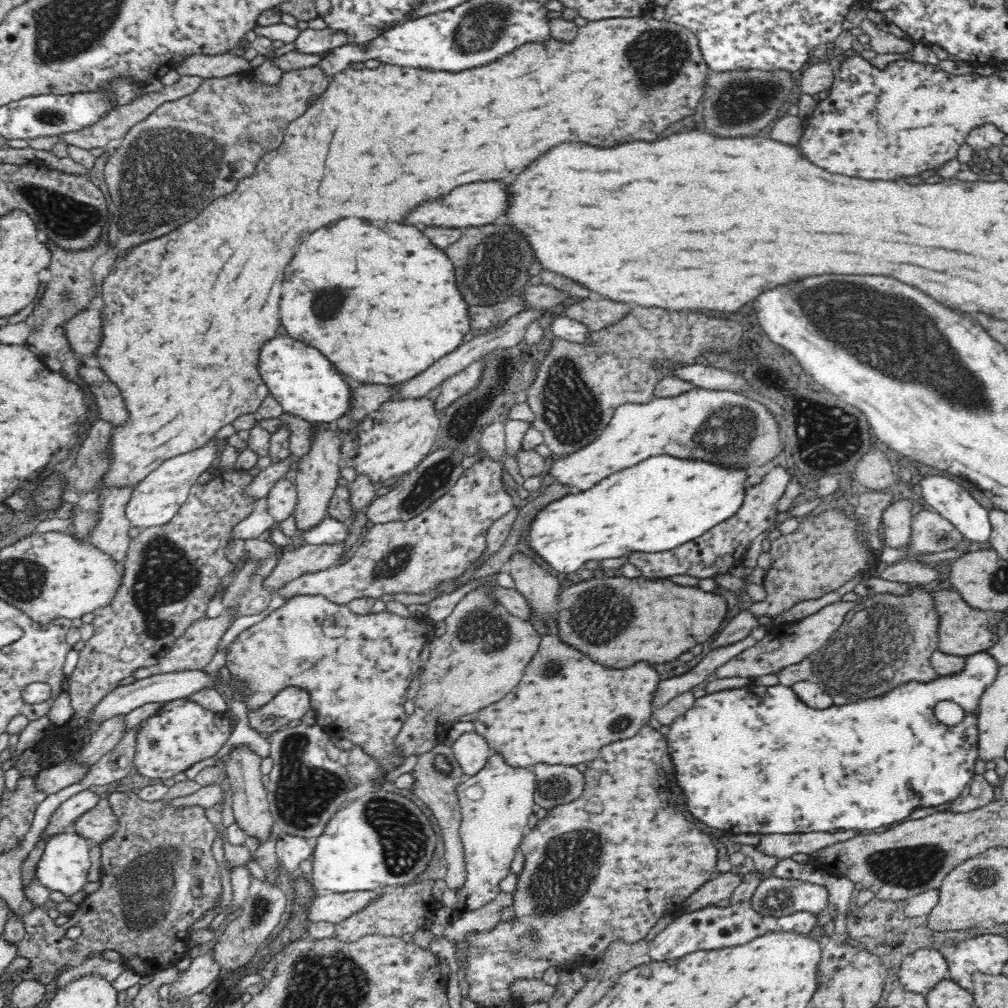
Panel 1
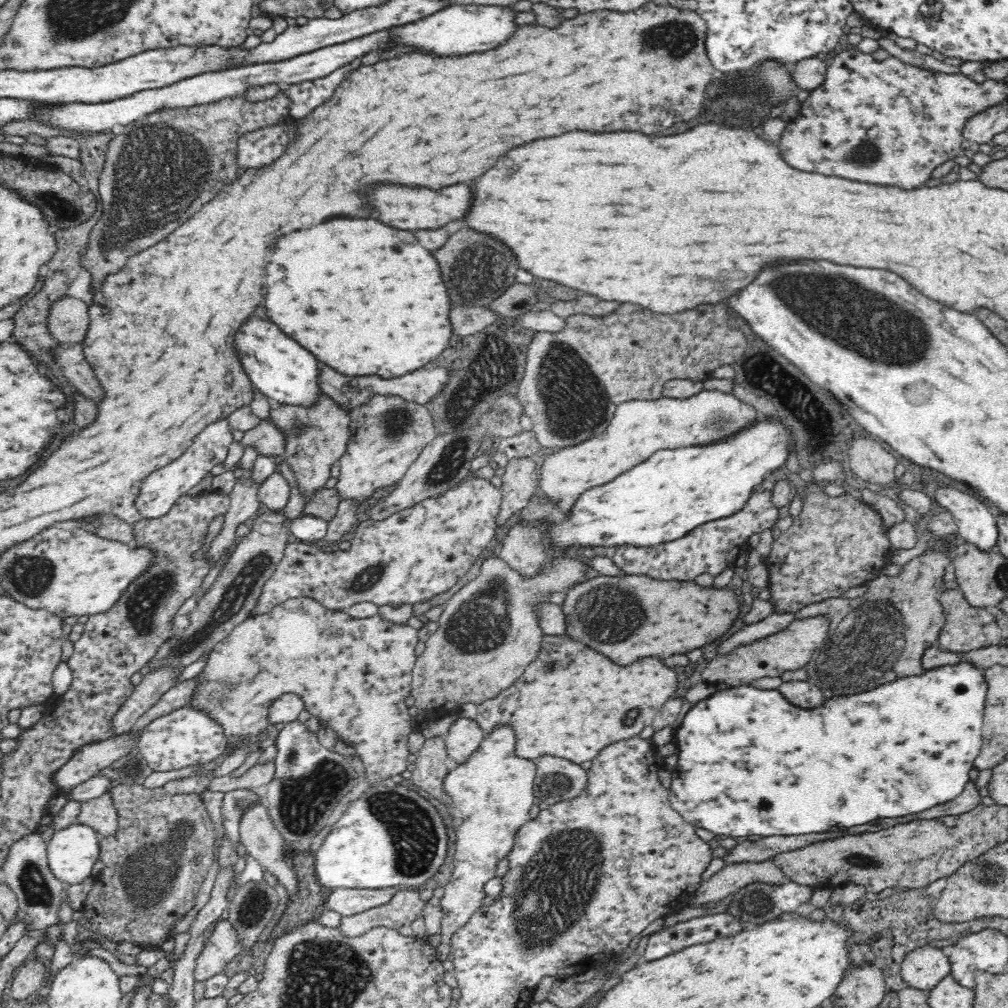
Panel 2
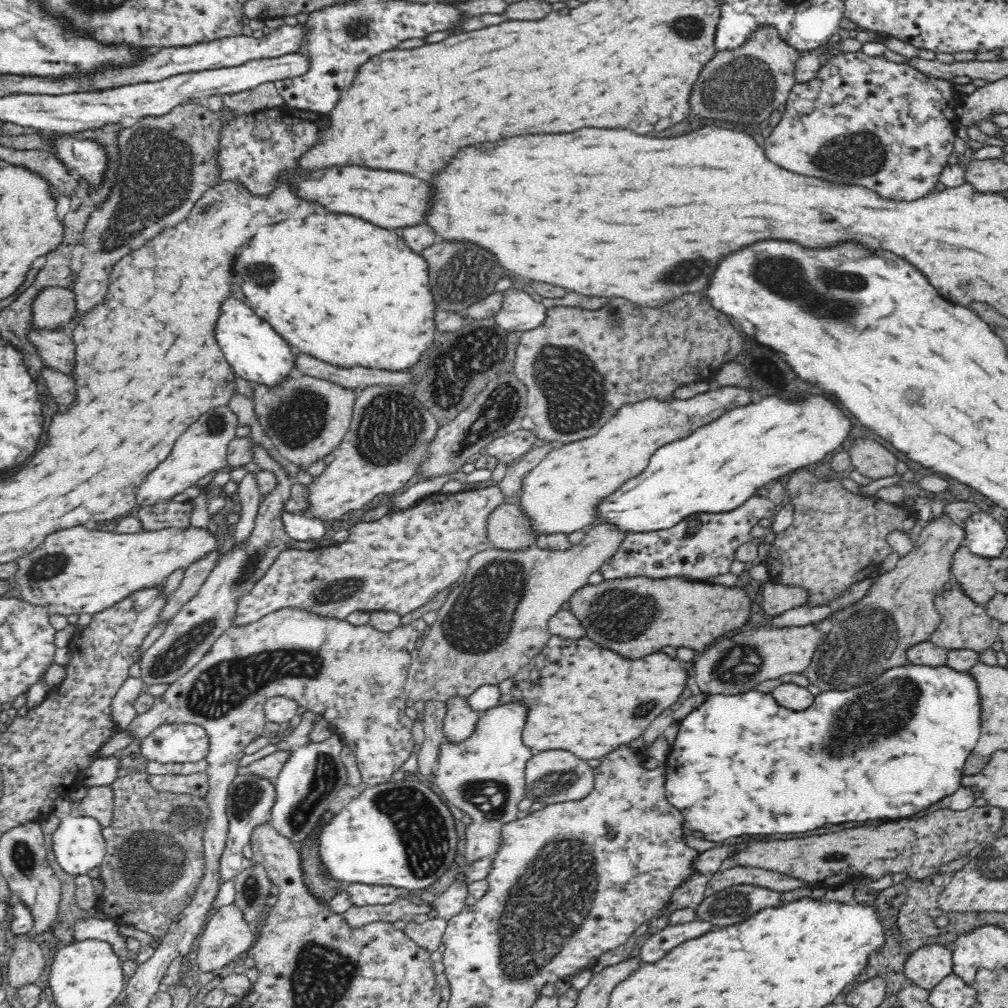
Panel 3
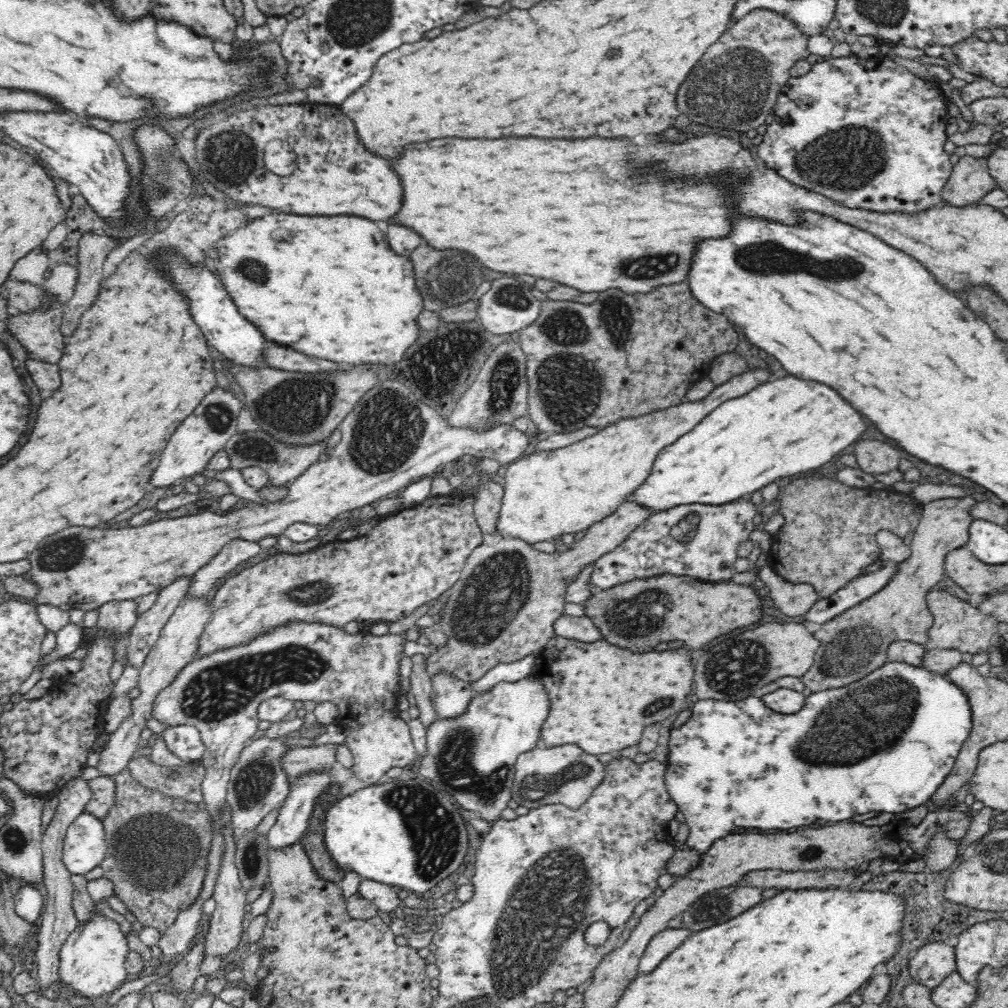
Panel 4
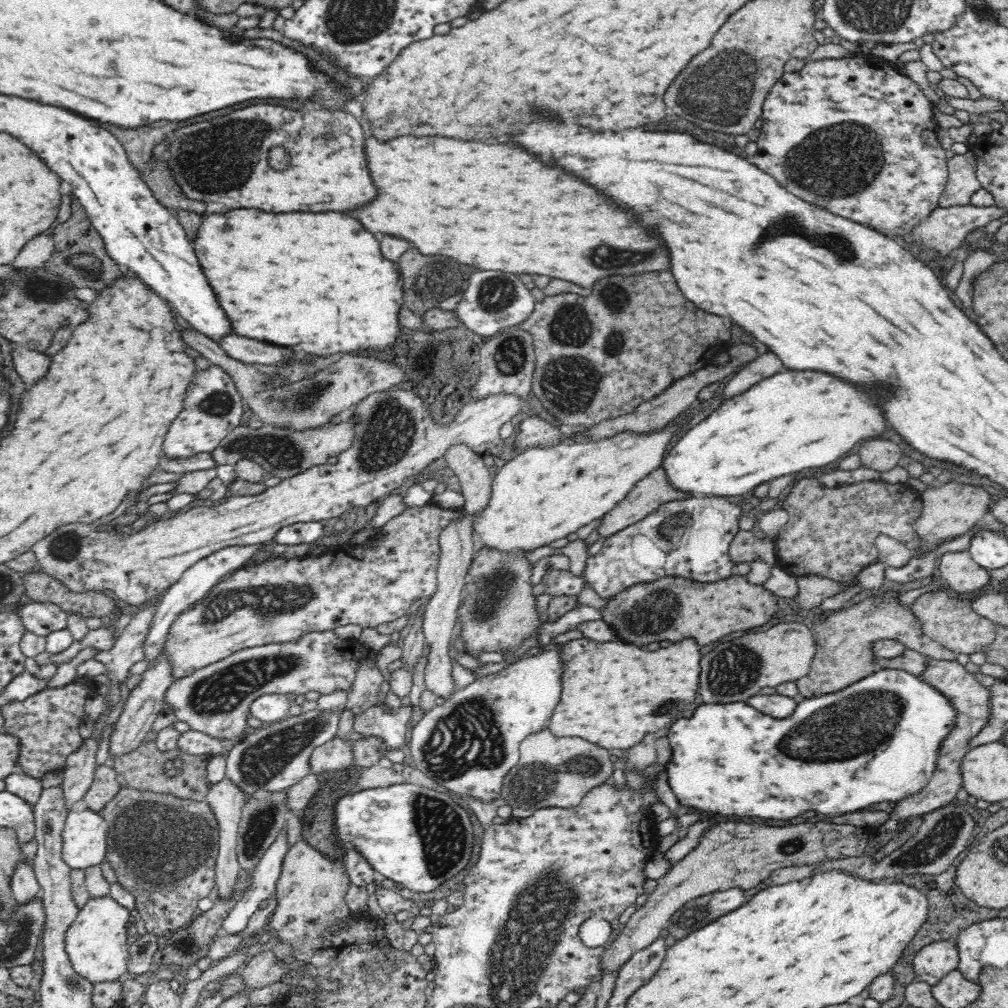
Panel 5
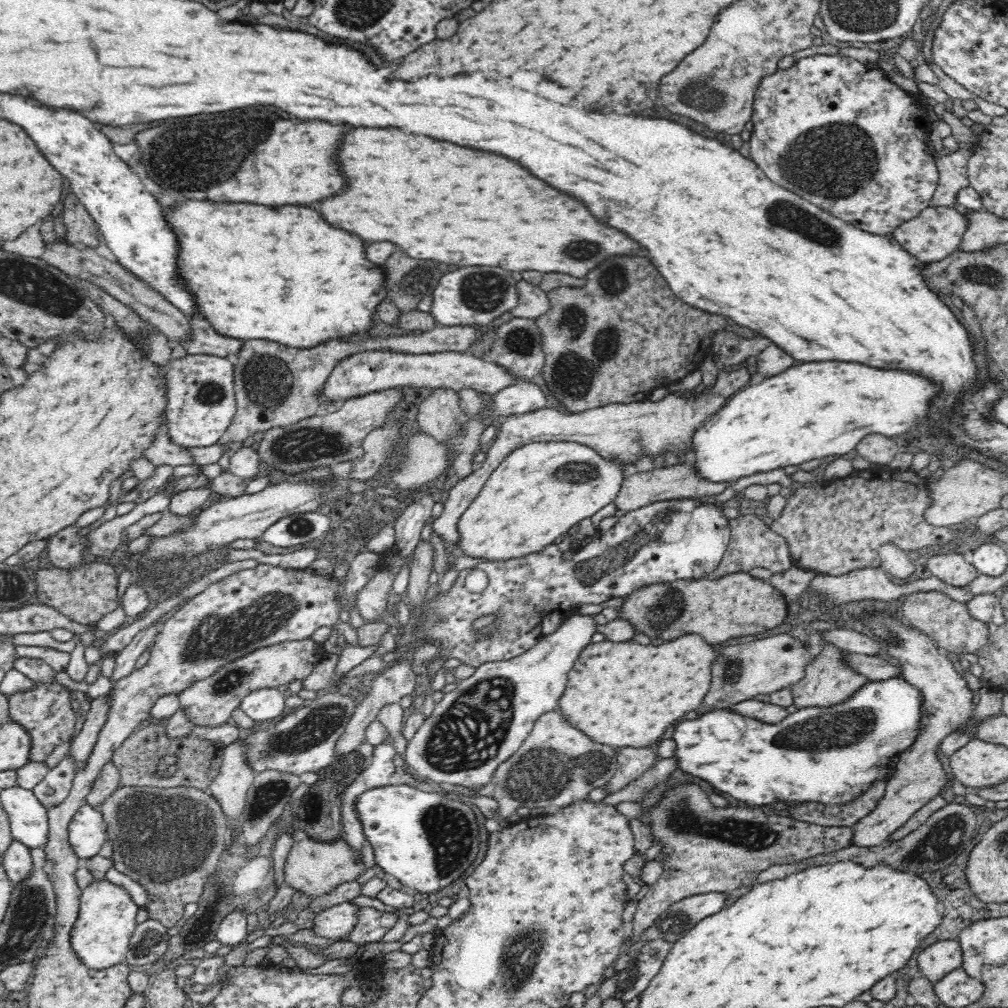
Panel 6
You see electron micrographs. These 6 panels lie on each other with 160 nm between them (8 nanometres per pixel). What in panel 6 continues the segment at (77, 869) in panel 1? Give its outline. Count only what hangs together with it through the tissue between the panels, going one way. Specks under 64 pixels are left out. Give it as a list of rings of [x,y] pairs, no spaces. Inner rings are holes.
[[[84,803],[72,817],[68,826],[68,839],[79,860],[98,856],[107,840],[103,814],[98,808]]]

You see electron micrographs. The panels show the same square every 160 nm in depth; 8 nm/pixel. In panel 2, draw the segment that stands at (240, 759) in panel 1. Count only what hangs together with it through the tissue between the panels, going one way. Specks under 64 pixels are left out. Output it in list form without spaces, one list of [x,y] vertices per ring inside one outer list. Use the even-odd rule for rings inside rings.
[[[264,799],[256,800],[252,806],[248,806],[248,808],[244,810],[244,814],[242,814],[240,820],[239,837],[242,840],[242,844],[246,846],[248,855],[258,860],[258,863],[260,863],[269,874],[272,874],[272,876],[280,881],[280,884],[284,884],[286,891],[289,892],[290,895],[294,895],[298,889],[298,879],[292,867],[291,857],[287,856],[284,851],[286,841],[273,824]]]

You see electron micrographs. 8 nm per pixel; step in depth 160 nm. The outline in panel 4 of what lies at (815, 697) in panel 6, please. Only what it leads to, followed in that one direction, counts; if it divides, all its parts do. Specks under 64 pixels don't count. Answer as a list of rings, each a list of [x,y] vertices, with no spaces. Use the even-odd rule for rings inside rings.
[[[967,497],[965,499],[946,498],[923,505],[920,522],[916,526],[909,544],[911,554],[906,560],[896,564],[894,576],[891,576],[888,584],[883,586],[874,596],[845,610],[842,614],[836,615],[833,620],[822,626],[816,627],[813,635],[820,641],[820,646],[814,654],[810,670],[801,676],[802,682],[813,693],[848,686],[874,672],[888,662],[887,650],[893,642],[908,640],[919,642],[921,645],[928,642],[929,630],[934,624],[934,617],[930,609],[927,608],[926,595],[946,575],[946,555],[951,550],[966,546],[969,539],[969,526],[973,521],[972,516],[968,513],[968,508],[972,504],[975,504],[974,499]]]

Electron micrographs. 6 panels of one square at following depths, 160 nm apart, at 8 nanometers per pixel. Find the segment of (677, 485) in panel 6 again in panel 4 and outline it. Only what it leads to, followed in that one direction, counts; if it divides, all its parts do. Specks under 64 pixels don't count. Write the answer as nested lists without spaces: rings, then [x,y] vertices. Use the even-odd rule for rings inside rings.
[[[624,501],[610,516],[594,523],[584,536],[569,547],[562,547],[552,553],[539,551],[529,542],[502,536],[494,544],[481,544],[466,559],[460,578],[448,589],[448,598],[439,613],[436,628],[447,637],[445,645],[434,647],[434,651],[424,654],[424,669],[432,680],[438,673],[452,675],[472,684],[480,680],[498,664],[515,663],[522,657],[535,655],[556,636],[553,625],[562,616],[568,587],[575,581],[578,573],[588,564],[594,564],[603,554],[620,546],[624,539],[651,514],[638,503]]]

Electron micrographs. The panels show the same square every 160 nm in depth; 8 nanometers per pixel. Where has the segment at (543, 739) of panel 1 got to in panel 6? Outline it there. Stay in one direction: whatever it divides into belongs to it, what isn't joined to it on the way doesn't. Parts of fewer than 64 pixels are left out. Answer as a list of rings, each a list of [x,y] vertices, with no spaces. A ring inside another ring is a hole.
[[[686,634],[662,646],[642,646],[632,640],[612,642],[590,642],[581,649],[578,662],[568,675],[566,690],[560,697],[560,710],[564,718],[588,738],[608,746],[646,747],[656,742],[674,722],[678,722],[686,712],[700,706],[702,698],[710,688],[710,666],[716,652],[698,634]]]

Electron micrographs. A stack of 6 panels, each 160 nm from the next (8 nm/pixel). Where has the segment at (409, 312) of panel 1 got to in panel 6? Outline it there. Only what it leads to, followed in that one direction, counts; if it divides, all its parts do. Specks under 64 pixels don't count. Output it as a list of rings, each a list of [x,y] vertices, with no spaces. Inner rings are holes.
[[[188,200],[186,204],[178,204],[174,210],[164,212],[168,224],[178,236],[180,242],[180,272],[188,282],[190,292],[196,296],[198,306],[202,310],[203,318],[213,326],[216,332],[222,335],[240,339],[240,341],[273,341],[279,344],[296,347],[299,349],[309,349],[320,346],[322,342],[328,340],[343,341],[344,336],[350,334],[365,334],[374,326],[374,314],[377,315],[376,306],[387,300],[386,284],[384,284],[384,272],[376,264],[370,264],[366,258],[366,248],[364,242],[358,240],[358,236],[348,234],[346,230],[330,226],[320,212],[312,208],[300,208],[300,206],[280,206],[280,208],[270,208],[270,206],[252,206],[252,204],[220,204],[220,202],[198,202],[198,200]]]

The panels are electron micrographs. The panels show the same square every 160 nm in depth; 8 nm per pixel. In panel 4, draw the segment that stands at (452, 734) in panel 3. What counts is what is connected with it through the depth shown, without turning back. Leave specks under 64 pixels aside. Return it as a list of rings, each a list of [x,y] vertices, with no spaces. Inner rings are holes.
[[[438,673],[431,684],[436,692],[433,703],[440,719],[462,716],[475,695],[470,683],[446,673]]]

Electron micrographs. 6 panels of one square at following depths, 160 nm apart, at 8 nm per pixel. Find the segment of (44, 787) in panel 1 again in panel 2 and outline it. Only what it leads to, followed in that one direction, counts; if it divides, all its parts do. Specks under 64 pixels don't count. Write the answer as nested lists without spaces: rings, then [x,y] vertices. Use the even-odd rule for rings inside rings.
[[[130,732],[110,737],[109,739],[81,746],[76,750],[68,762],[58,768],[52,776],[54,785],[63,793],[90,780],[93,776],[119,758],[127,755],[139,737],[130,735]]]

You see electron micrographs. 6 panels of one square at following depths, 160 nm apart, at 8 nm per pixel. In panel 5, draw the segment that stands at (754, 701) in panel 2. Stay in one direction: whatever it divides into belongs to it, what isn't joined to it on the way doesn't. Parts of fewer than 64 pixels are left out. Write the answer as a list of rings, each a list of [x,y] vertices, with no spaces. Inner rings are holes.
[[[877,668],[870,676],[846,686],[838,692],[830,694],[820,694],[814,698],[805,698],[802,702],[797,704],[796,712],[788,716],[788,718],[772,718],[772,716],[758,712],[756,708],[750,706],[747,701],[732,702],[732,704],[702,704],[692,718],[680,718],[678,722],[674,722],[668,730],[668,740],[672,746],[672,755],[670,761],[665,764],[666,776],[668,777],[668,785],[674,791],[674,795],[678,798],[680,805],[688,806],[688,810],[692,808],[694,812],[702,814],[702,820],[692,824],[688,828],[688,834],[683,840],[674,844],[668,852],[666,852],[666,859],[672,863],[678,863],[688,856],[690,852],[694,852],[700,844],[700,836],[704,836],[704,830],[716,824],[716,818],[724,818],[724,816],[750,816],[750,818],[764,818],[764,820],[788,820],[788,818],[798,818],[804,812],[816,810],[820,814],[846,814],[846,812],[862,811],[873,804],[880,804],[880,802],[898,802],[902,799],[908,798],[910,795],[919,793],[930,782],[934,774],[937,760],[939,757],[939,750],[941,744],[949,737],[951,730],[957,723],[957,712],[955,712],[954,705],[951,700],[944,696],[939,690],[936,690],[920,676],[910,674],[905,670],[898,670],[897,668]],[[828,734],[834,736],[836,744],[820,744],[820,736]]]

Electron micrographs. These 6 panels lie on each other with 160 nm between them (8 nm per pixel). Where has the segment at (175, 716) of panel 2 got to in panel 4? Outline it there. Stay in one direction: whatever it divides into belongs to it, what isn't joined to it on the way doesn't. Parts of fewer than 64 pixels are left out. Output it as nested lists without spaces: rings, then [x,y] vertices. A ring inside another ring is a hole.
[[[170,726],[163,730],[159,736],[164,739],[170,753],[186,763],[200,762],[203,757],[205,744],[201,739],[200,731],[195,726]]]

